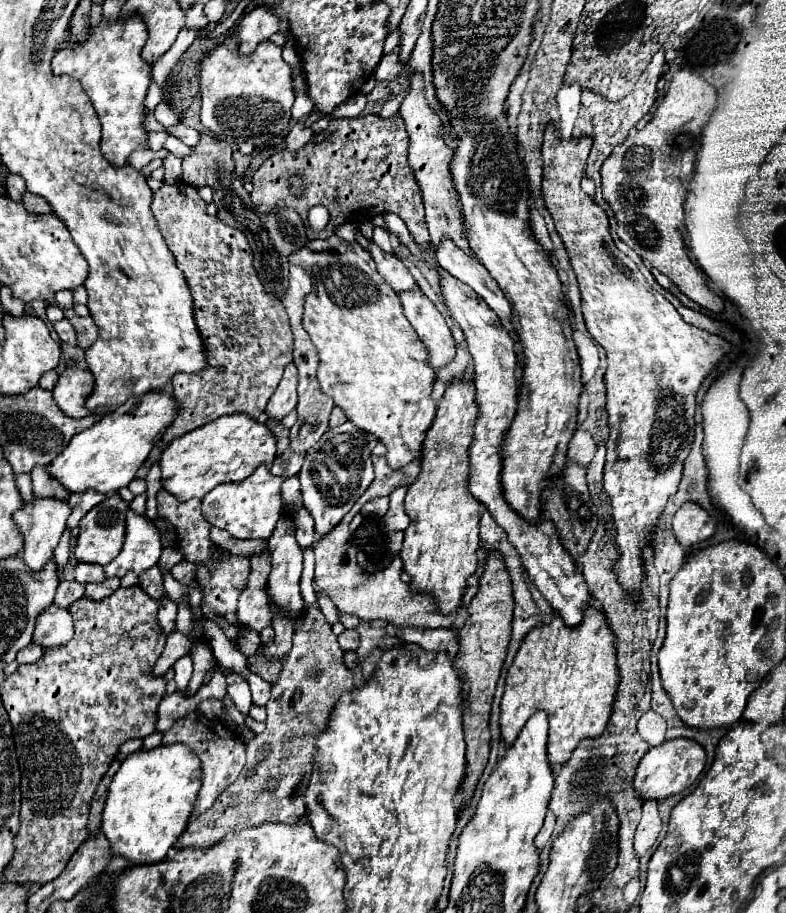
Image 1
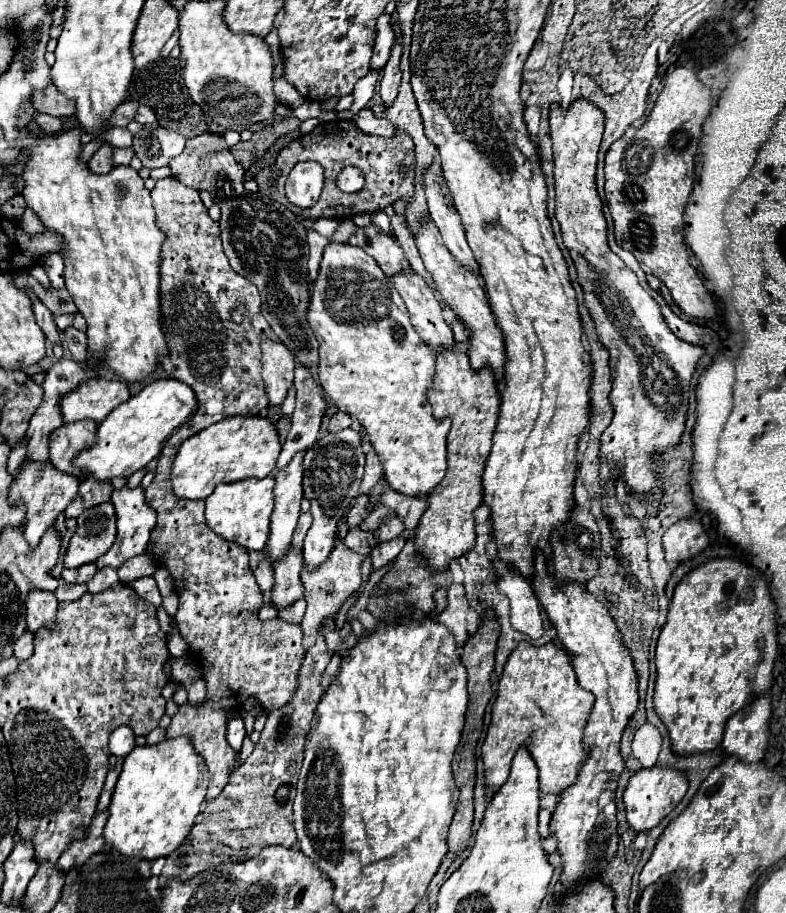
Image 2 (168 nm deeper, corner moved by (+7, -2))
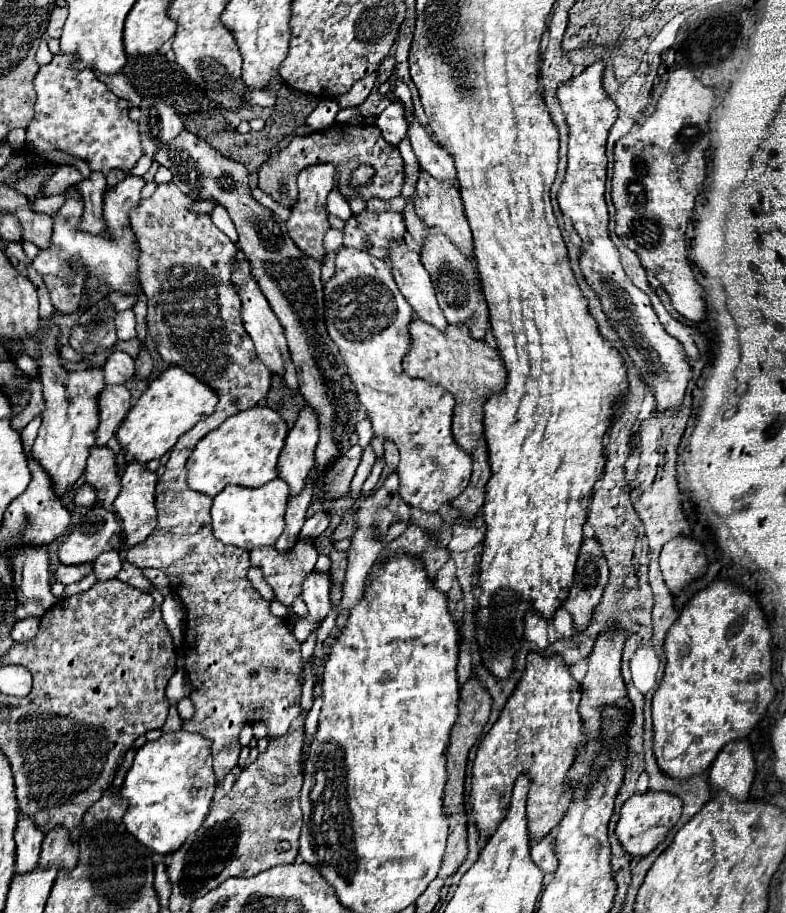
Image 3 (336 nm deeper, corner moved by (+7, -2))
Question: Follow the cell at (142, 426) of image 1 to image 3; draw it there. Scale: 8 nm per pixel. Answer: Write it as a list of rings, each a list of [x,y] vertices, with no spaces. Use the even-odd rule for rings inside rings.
[[[178,366],[168,368],[156,380],[150,382],[150,386],[144,390],[144,394],[130,408],[130,412],[114,432],[114,438],[124,450],[124,460],[126,462],[136,460],[146,464],[154,458],[162,458],[174,446],[178,436],[190,430],[190,426],[194,426],[198,420],[210,416],[216,404],[218,398],[214,390],[206,388],[192,374],[186,374]]]

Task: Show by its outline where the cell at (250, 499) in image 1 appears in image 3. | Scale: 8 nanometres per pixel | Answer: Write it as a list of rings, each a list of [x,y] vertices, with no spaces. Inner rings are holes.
[[[274,478],[272,482],[260,488],[244,488],[230,484],[220,494],[214,496],[214,504],[212,504],[214,536],[224,544],[232,544],[242,550],[274,546],[284,530],[286,504],[288,504],[288,490],[286,490],[286,482],[282,482],[280,478]]]

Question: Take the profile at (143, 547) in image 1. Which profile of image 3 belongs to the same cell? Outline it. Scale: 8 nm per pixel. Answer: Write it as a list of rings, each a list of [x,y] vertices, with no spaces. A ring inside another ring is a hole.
[[[130,462],[122,474],[122,490],[114,500],[114,510],[122,522],[124,542],[122,550],[128,550],[140,542],[144,542],[150,532],[156,528],[156,508],[154,508],[154,486],[156,486],[156,472],[148,472],[146,466],[138,462]]]

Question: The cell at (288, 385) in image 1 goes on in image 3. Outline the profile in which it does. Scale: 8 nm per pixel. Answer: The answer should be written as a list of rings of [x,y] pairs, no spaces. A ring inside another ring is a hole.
[[[236,252],[236,272],[234,272],[234,282],[240,288],[240,298],[242,298],[242,320],[244,320],[244,328],[250,334],[250,338],[254,340],[256,346],[256,354],[262,360],[262,364],[276,376],[284,376],[284,366],[286,360],[290,358],[288,354],[288,344],[284,338],[284,330],[278,322],[278,318],[274,316],[274,312],[270,310],[266,298],[262,296],[262,292],[258,290],[258,284],[254,282],[254,278],[250,278],[250,266],[246,266],[246,258],[242,258],[242,252]]]

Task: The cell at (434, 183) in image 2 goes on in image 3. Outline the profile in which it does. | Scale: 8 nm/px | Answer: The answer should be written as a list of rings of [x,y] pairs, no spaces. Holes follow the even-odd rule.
[[[406,114],[406,120],[410,122],[408,136],[410,136],[410,142],[412,142],[414,154],[418,158],[420,170],[428,172],[438,182],[446,182],[446,180],[456,182],[454,158],[450,158],[450,154],[446,154],[446,150],[442,150],[434,142],[434,138],[418,124],[414,114]]]

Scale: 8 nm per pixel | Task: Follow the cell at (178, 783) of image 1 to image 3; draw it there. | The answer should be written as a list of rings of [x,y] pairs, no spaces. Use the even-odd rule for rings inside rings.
[[[196,732],[162,734],[154,742],[146,742],[134,756],[126,772],[120,796],[128,800],[124,826],[142,846],[156,854],[176,852],[188,836],[192,836],[204,822],[216,778],[212,772],[210,742]]]

